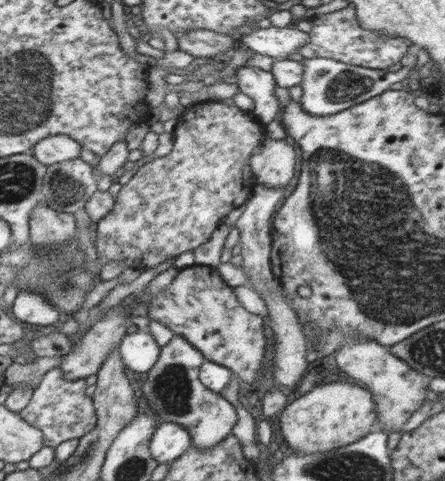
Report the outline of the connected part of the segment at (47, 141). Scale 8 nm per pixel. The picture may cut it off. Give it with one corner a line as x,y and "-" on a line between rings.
64,134
48,136
30,152
38,163
48,167
80,157
81,145

